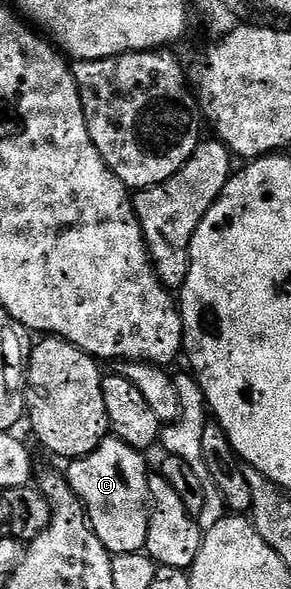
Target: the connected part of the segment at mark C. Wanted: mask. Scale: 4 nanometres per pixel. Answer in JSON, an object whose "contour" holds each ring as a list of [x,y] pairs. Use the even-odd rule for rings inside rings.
{"contour":[[[108,435],[92,453],[74,458],[65,469],[71,489],[81,499],[83,510],[91,520],[97,539],[112,555],[141,553],[147,547],[147,523],[152,474],[147,473],[147,461],[142,452],[121,438]]]}

